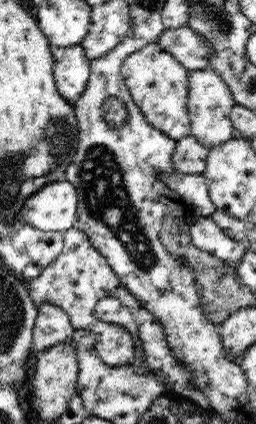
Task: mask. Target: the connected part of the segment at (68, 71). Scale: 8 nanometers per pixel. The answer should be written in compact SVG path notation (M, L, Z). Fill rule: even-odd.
M82 44L59 47L53 54L53 73L57 91L63 99L75 105L90 77L90 62Z

